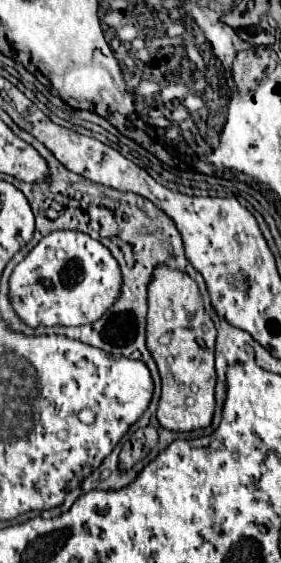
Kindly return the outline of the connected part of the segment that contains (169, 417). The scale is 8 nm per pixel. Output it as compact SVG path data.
M157 266L149 284L147 348L157 362L163 392L157 420L171 432L193 432L211 426L215 412L215 324L203 308L197 284L181 270Z

